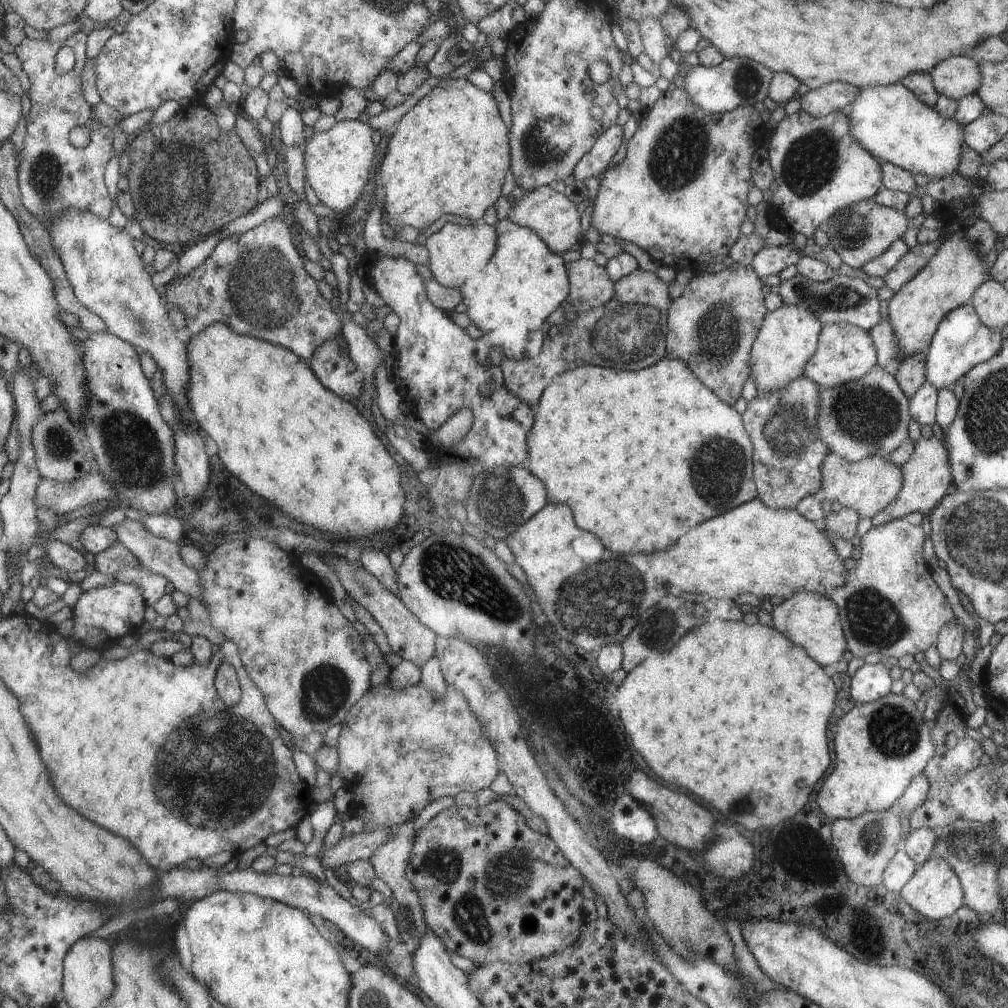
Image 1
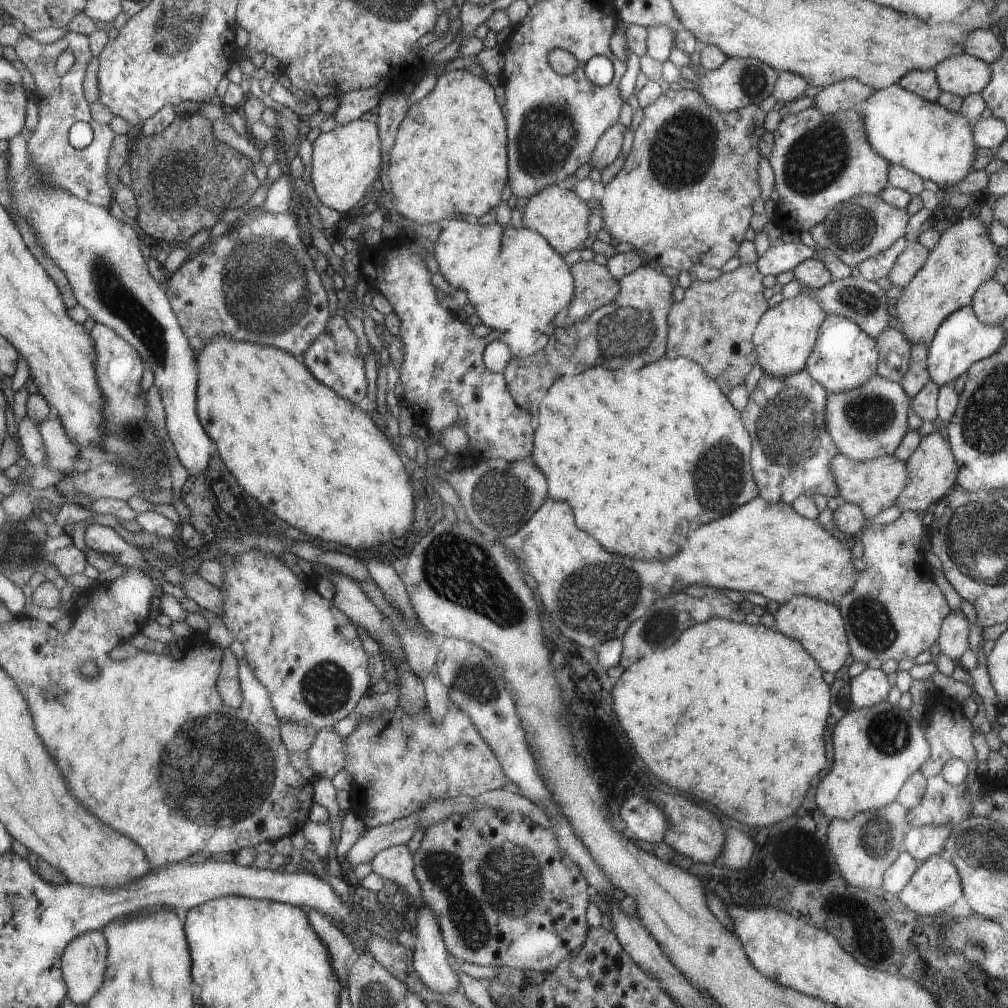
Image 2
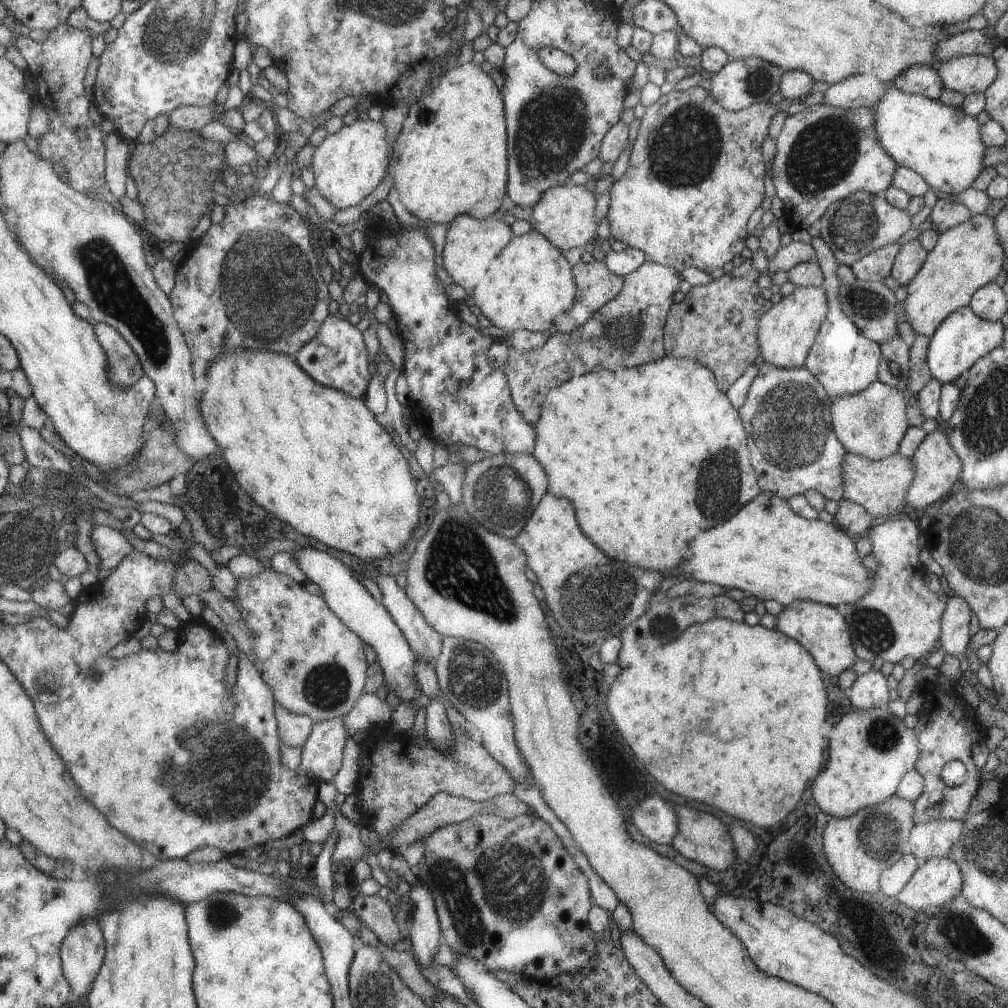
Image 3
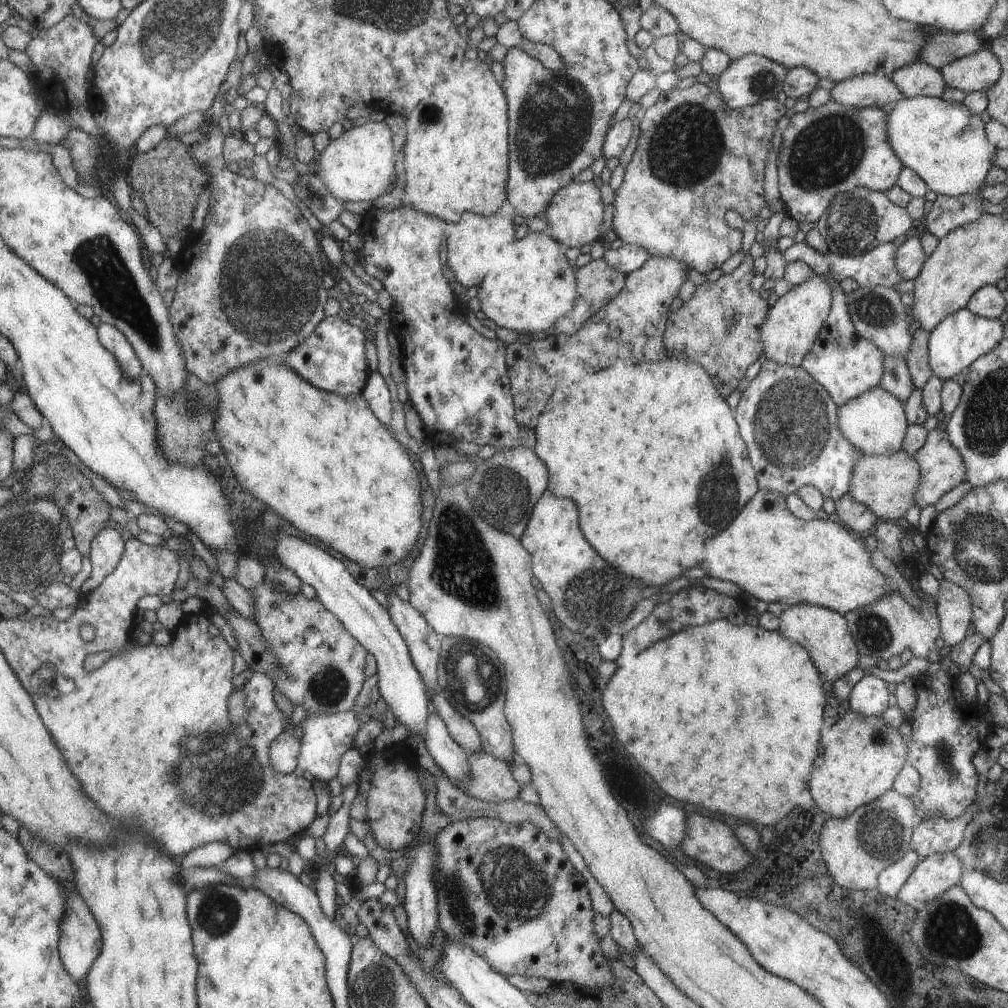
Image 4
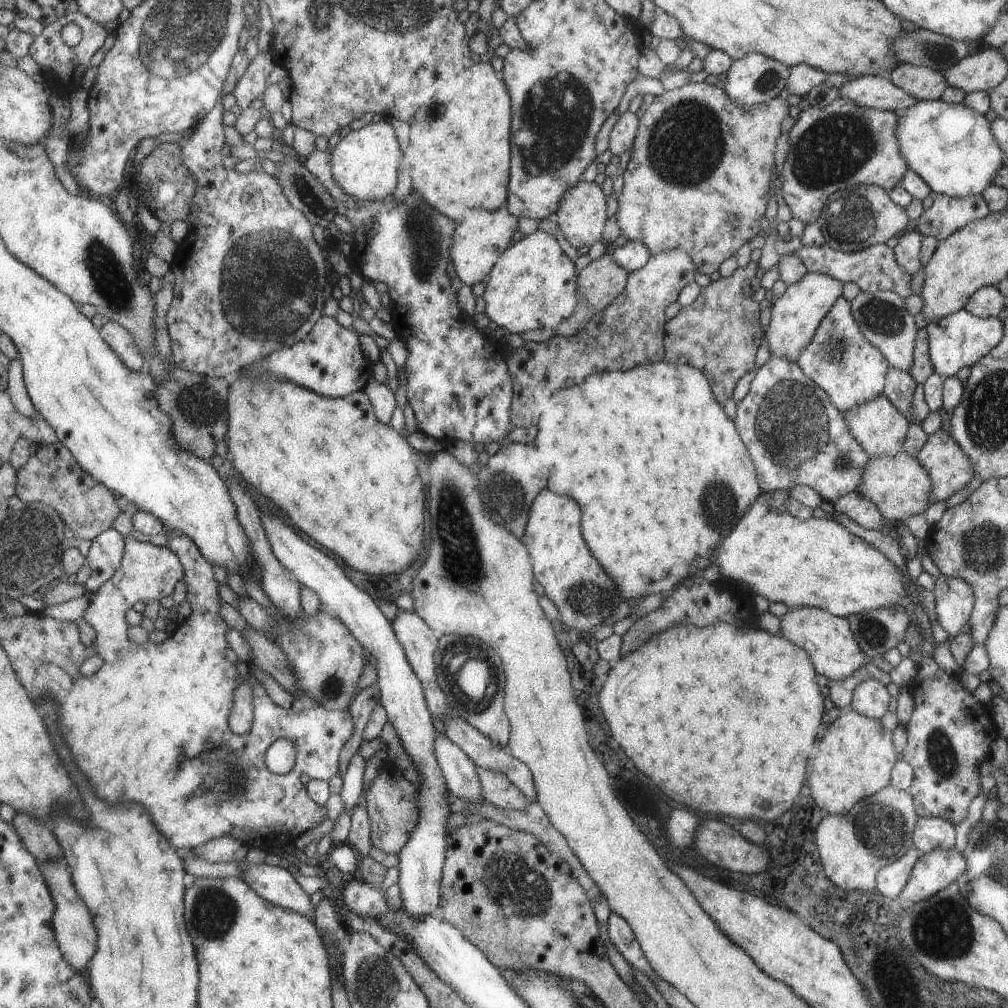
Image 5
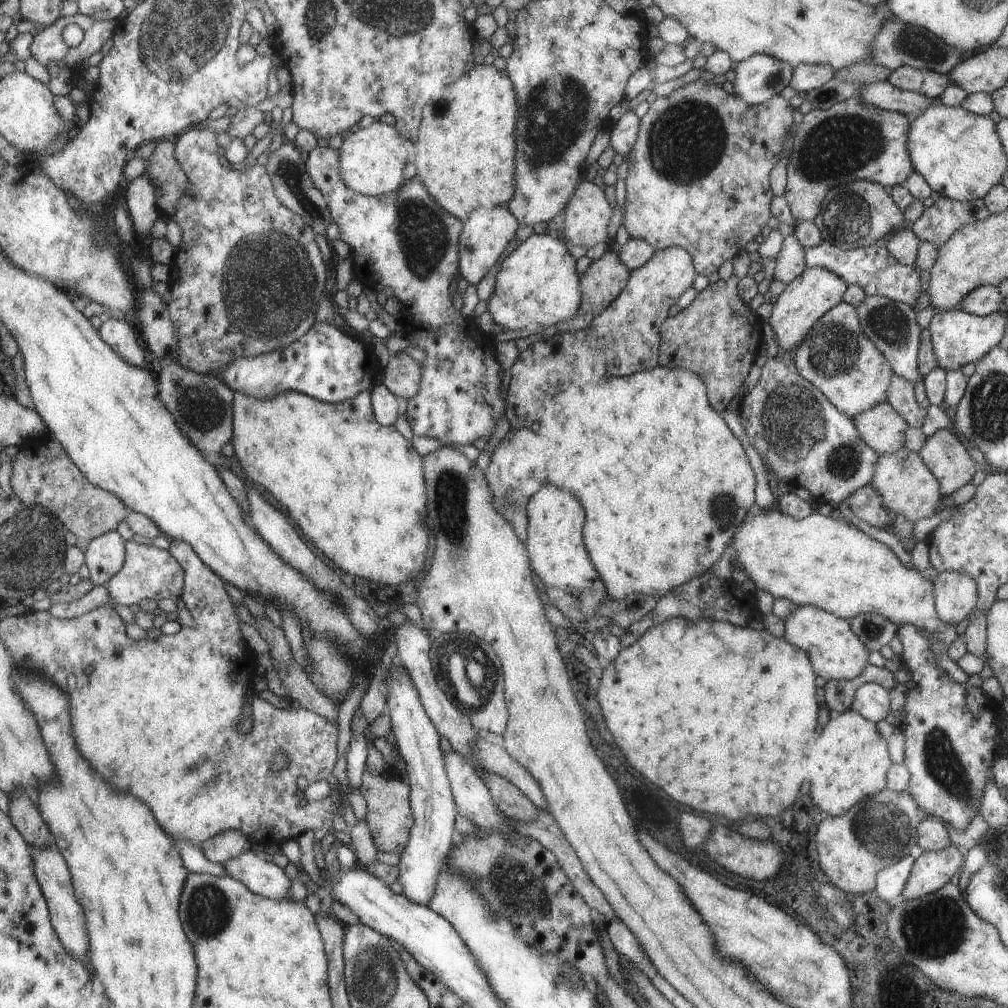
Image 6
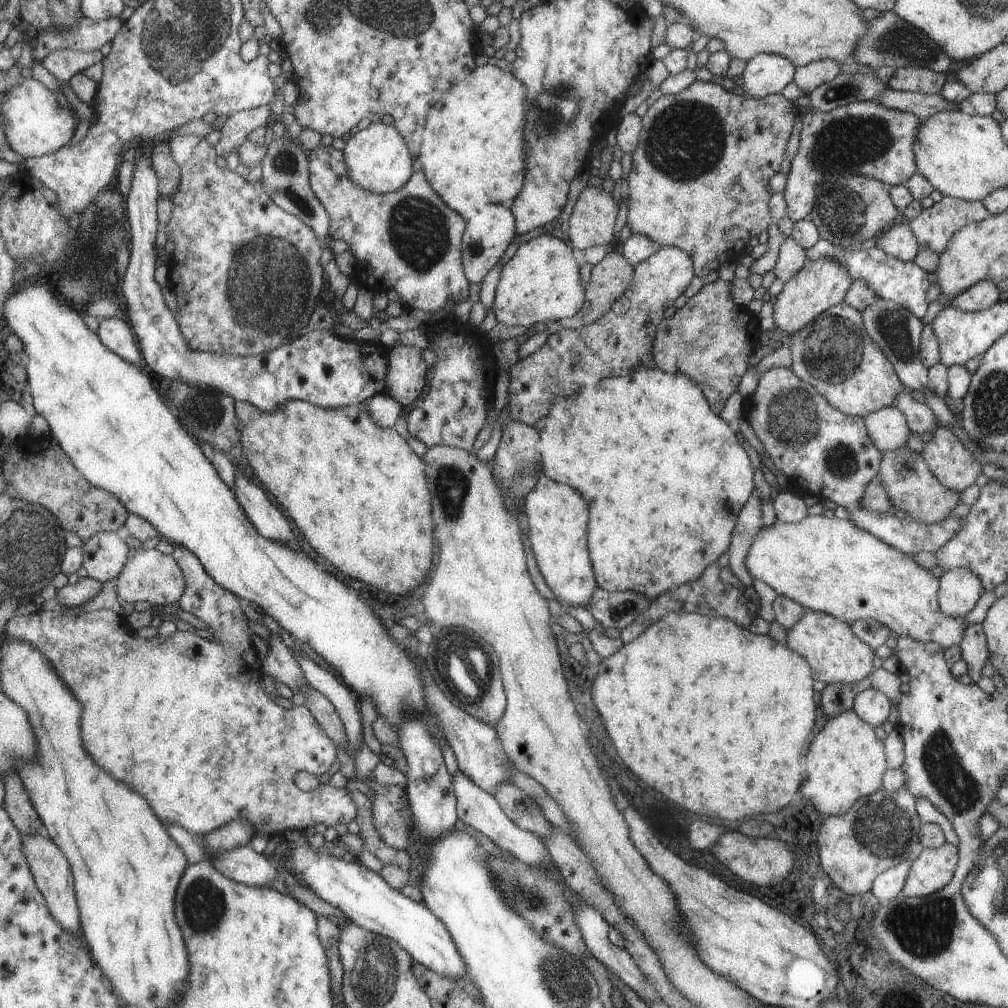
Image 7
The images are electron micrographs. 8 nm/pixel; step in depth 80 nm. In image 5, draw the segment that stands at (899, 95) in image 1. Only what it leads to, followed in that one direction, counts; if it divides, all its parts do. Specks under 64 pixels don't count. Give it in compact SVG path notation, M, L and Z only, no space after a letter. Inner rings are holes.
M940 99L930 101L916 100L904 111L898 112L897 128L898 148L908 164L937 195L948 197L968 197L981 195L991 185L995 173L1003 166L1004 154L993 138L990 122L961 103L951 104Z

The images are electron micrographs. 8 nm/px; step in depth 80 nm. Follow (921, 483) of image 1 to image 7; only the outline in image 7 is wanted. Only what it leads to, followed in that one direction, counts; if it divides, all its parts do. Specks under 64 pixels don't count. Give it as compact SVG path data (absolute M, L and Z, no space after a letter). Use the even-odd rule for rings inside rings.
M937 426L920 455L932 475L942 485L957 492L971 486L981 472L979 461L945 427Z

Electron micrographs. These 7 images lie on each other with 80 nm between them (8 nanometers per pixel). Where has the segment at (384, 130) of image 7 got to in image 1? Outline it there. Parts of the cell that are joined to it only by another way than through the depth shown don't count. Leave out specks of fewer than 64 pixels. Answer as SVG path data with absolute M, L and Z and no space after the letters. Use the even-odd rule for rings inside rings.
M358 119L335 123L327 131L315 133L308 140L306 173L320 202L345 216L364 196L365 182L369 180L369 170L373 166L376 150L371 140L373 132L367 122Z

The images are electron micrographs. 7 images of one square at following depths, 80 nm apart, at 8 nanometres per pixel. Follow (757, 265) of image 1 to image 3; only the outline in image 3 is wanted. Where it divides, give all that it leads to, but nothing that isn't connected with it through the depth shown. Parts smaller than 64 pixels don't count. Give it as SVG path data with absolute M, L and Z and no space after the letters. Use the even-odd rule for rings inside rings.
M805 239L792 240L787 246L779 247L773 257L768 258L765 272L771 275L777 271L786 272L795 264L805 261L818 264L815 249Z

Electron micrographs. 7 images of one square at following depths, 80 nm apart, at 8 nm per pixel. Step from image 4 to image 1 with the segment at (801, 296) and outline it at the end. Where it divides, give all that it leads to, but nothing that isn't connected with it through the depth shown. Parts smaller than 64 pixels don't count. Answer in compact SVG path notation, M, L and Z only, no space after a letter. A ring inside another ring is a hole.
M799 305L781 306L764 316L760 330L752 344L752 378L757 392L763 389L784 387L790 380L804 374L808 360L816 351L820 331L820 320L805 307Z

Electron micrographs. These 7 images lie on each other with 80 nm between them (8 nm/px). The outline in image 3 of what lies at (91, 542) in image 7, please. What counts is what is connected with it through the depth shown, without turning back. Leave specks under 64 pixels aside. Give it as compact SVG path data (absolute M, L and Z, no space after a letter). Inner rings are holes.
M97 525L91 527L91 540L100 554L101 560L106 567L115 569L124 558L129 556L135 549L123 533L109 526Z

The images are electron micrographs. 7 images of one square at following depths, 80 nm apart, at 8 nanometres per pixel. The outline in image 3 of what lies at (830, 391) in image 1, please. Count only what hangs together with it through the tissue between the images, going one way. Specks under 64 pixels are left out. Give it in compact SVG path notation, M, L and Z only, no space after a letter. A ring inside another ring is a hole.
M874 381L864 391L855 395L843 395L831 399L832 428L847 450L871 460L877 460L896 452L907 428L903 391Z

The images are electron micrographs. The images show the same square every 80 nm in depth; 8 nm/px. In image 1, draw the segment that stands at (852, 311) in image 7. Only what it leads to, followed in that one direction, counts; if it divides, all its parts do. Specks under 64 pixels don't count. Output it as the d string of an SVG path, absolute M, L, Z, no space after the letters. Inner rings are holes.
M831 323L823 326L816 343L816 351L804 368L804 375L822 387L837 387L840 384L860 379L876 364L876 348L871 335L857 325Z

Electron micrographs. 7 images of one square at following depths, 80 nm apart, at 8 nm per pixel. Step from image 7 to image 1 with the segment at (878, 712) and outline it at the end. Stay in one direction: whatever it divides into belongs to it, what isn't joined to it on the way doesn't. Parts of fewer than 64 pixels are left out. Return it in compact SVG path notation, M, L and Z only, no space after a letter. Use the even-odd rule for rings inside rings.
M865 663L853 674L849 682L849 694L855 703L872 703L874 700L887 695L891 678L887 674L887 668L881 663Z

